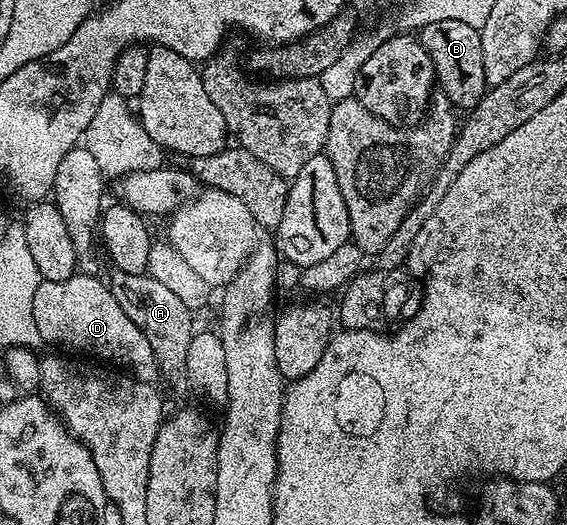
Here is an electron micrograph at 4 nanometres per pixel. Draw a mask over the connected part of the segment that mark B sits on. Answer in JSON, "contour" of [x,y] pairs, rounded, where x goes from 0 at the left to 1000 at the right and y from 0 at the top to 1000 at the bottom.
{"contour":[[[776,36],[776,44],[755,44],[741,57],[741,76],[765,122],[771,160],[778,175],[790,179],[810,210],[827,211],[847,196],[861,168],[854,143],[854,95],[847,90],[847,57],[811,44],[811,36]]]}

